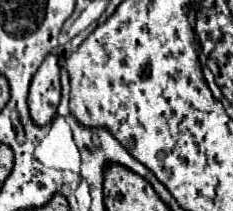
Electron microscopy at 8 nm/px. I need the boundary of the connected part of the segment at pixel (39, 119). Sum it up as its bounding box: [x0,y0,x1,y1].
[28,53,60,127]

